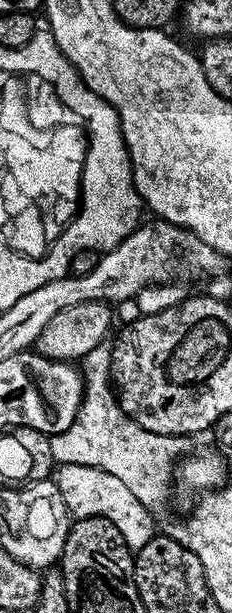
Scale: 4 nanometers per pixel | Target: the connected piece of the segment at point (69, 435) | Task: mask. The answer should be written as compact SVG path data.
M111 342L94 345L94 349L84 355L84 398L80 401L80 408L70 429L51 436L52 457L60 465L69 463L101 467L106 473L118 477L118 481L122 481L122 485L126 485L126 489L130 489L130 493L134 493L134 497L138 497L138 501L142 501L149 511L159 513L168 503L168 490L172 483L174 487L174 464L181 458L180 451L189 450L189 440L183 435L150 433L134 422L122 410L110 386L111 365Z

